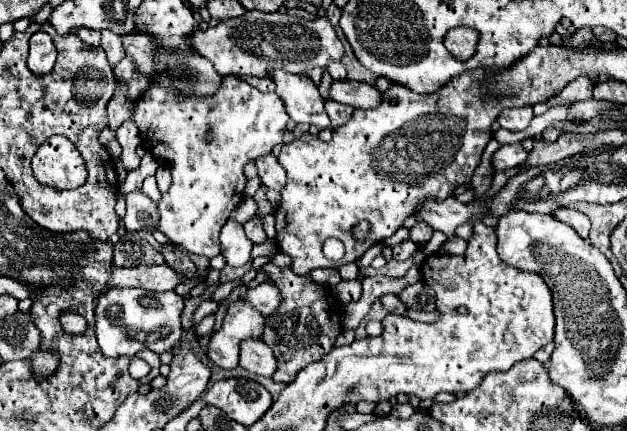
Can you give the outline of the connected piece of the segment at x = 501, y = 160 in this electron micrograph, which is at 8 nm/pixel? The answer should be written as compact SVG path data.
M505 144L491 156L491 162L495 172L503 172L523 164L525 158L527 158L527 150L521 144Z

